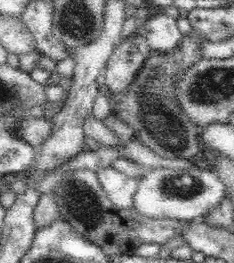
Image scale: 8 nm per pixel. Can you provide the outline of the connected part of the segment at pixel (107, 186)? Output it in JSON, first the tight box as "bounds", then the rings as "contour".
{"bounds":[95,165,137,209],"contour":[[[112,165],[96,169],[95,175],[99,185],[116,207],[132,209],[132,198],[137,187],[136,178],[117,171]]]}

